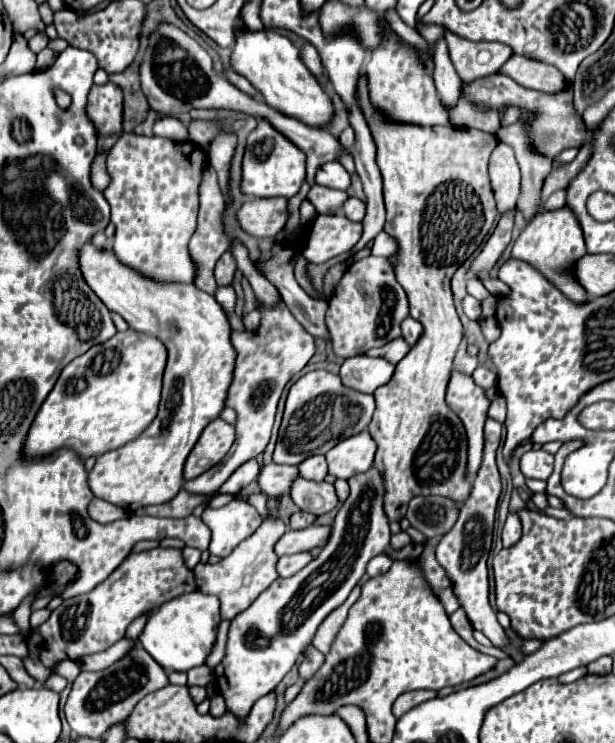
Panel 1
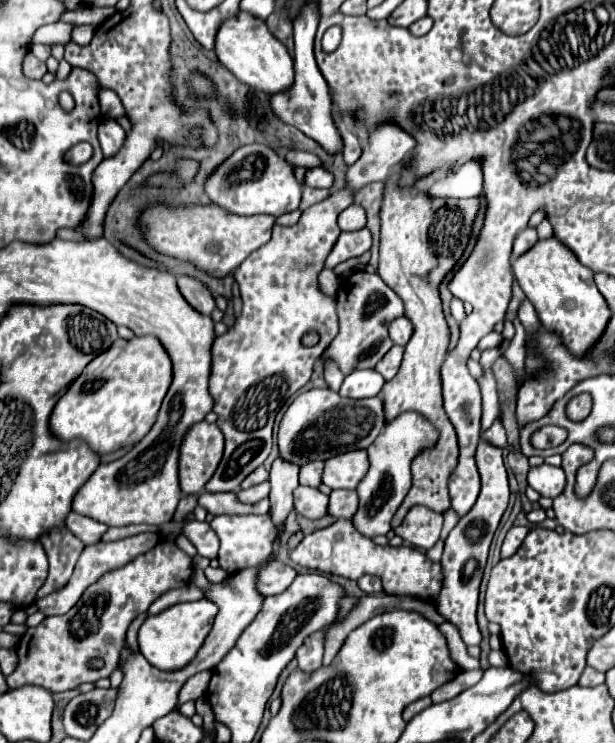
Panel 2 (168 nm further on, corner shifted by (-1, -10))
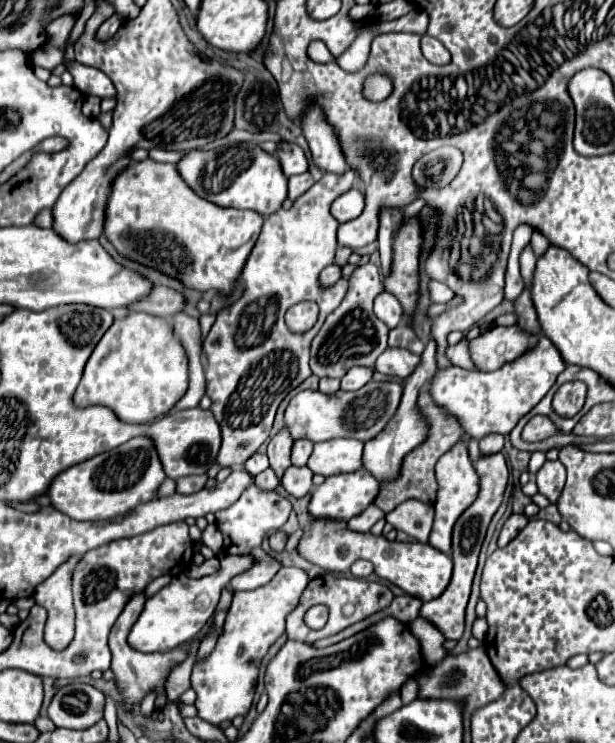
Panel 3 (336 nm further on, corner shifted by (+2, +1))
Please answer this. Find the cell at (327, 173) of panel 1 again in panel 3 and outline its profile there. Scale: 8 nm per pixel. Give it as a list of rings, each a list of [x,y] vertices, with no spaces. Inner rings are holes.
[[[282,141],[278,145],[278,159],[280,159],[282,171],[284,171],[286,177],[300,175],[300,173],[308,171],[308,159],[306,159],[304,151],[298,145],[294,145],[294,143]]]

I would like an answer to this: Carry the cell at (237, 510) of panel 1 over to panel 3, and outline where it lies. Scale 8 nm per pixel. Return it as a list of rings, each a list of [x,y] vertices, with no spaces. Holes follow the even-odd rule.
[[[250,485],[234,505],[216,513],[216,527],[224,535],[224,553],[244,555],[244,553],[250,553],[252,549],[260,547],[262,541],[272,531],[278,531],[288,521],[290,511],[292,511],[290,501],[286,497],[282,497],[280,493],[276,493],[276,491],[260,493],[254,485]]]

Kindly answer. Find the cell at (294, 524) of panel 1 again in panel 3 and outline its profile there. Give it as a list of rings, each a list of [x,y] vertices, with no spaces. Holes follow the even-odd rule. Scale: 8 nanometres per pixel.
[[[276,531],[276,533],[272,533],[272,535],[268,537],[268,541],[270,541],[270,547],[272,547],[274,553],[282,553],[284,547],[286,547],[286,541],[288,541],[288,533]]]

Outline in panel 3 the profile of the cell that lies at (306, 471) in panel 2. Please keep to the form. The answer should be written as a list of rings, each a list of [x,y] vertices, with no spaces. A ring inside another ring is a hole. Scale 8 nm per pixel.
[[[294,441],[292,447],[292,465],[296,467],[306,467],[310,455],[312,455],[312,443],[310,441]]]

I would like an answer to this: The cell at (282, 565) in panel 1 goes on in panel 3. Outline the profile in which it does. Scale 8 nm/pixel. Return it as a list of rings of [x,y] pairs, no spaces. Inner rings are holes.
[[[254,549],[252,551],[252,567],[246,569],[244,573],[232,577],[230,587],[234,591],[246,591],[246,589],[258,589],[262,585],[266,585],[268,581],[272,581],[272,577],[280,571],[282,563],[276,555],[270,555],[262,549]]]

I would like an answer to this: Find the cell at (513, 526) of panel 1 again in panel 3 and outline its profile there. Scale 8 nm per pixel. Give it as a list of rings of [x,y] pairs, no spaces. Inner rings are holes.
[[[510,515],[508,521],[504,523],[502,531],[500,531],[500,537],[498,537],[498,547],[506,547],[528,523],[528,517],[526,515]]]

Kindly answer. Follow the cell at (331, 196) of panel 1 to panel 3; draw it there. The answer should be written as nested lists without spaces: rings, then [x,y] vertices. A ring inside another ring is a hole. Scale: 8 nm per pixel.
[[[302,173],[302,175],[290,177],[288,179],[288,197],[294,201],[300,195],[304,195],[312,185],[314,185],[314,179],[312,179],[310,173]]]

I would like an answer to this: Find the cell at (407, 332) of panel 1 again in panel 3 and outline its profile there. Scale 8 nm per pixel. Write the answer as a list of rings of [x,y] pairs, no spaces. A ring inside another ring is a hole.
[[[380,293],[374,301],[374,313],[376,317],[388,327],[388,329],[394,329],[400,325],[402,321],[402,305],[400,301],[396,301],[396,297],[392,297],[390,293]]]

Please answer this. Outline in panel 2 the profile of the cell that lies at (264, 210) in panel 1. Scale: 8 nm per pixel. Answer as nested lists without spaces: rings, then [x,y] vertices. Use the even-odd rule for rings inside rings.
[[[153,204],[139,216],[139,228],[147,244],[151,244],[155,252],[189,262],[213,278],[225,278],[251,252],[255,252],[265,242],[269,242],[273,224],[275,224],[275,218],[271,216],[247,218],[247,216],[235,216],[229,212],[225,214],[225,210],[215,204],[177,206],[177,208],[167,204]]]

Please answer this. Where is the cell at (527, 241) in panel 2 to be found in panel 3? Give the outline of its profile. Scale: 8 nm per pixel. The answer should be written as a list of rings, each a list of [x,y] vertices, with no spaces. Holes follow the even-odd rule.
[[[526,245],[526,247],[522,249],[522,253],[520,253],[520,271],[522,271],[522,277],[524,277],[526,287],[530,287],[532,273],[534,273],[534,265],[536,265],[534,249],[532,249],[532,245]]]

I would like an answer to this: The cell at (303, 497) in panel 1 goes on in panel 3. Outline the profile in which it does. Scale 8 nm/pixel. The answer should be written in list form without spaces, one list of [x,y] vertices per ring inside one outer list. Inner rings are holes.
[[[288,467],[284,477],[282,477],[282,487],[294,495],[294,497],[304,497],[312,491],[312,471],[308,467]]]

